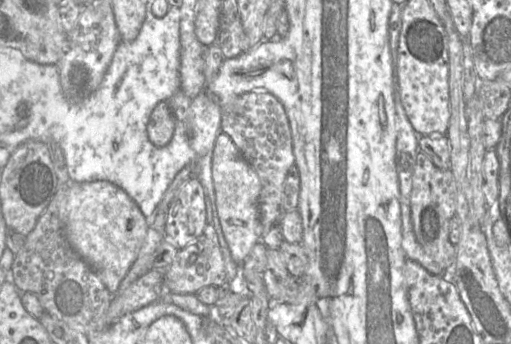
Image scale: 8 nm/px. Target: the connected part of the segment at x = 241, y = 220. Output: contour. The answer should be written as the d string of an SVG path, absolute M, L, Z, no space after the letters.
M222 132L218 135L213 149L212 178L225 241L232 259L238 265L242 265L253 246L261 241L258 209L261 184L256 172L244 159L231 138Z

